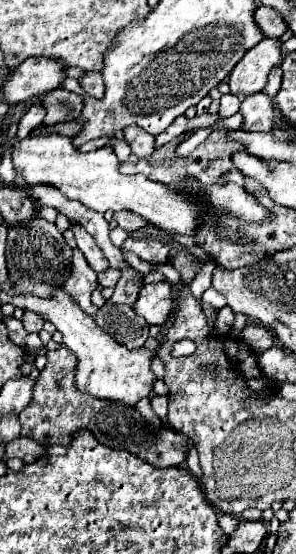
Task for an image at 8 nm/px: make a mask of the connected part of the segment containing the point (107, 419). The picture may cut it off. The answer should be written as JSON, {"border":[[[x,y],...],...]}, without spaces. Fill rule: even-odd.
{"border":[[[60,346],[54,352],[48,352],[46,358],[48,358],[48,364],[38,376],[38,382],[34,386],[34,398],[20,412],[22,436],[28,436],[44,446],[52,446],[52,444],[70,446],[72,436],[76,432],[88,430],[104,446],[114,448],[114,450],[124,448],[130,454],[140,456],[142,460],[146,460],[152,466],[168,468],[168,466],[180,466],[184,462],[184,458],[188,454],[188,438],[186,436],[182,436],[180,432],[170,430],[166,426],[152,426],[132,406],[82,394],[76,388],[76,380],[74,380],[78,358],[72,352],[68,352],[66,346]]]}

